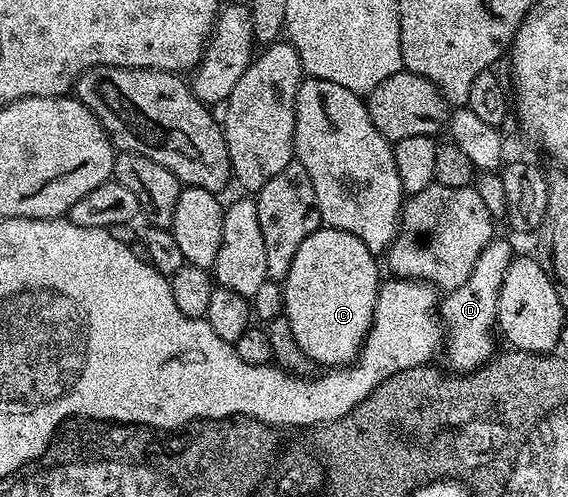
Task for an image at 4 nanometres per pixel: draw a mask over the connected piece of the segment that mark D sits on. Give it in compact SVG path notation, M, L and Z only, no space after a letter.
M493 237L491 244L478 256L474 264L474 272L458 288L447 291L438 306L438 314L442 319L446 337L442 342L442 358L448 361L447 369L452 372L471 372L485 366L489 358L497 353L498 327L498 292L502 288L502 280L506 280L506 268L510 268L514 251L506 239Z

